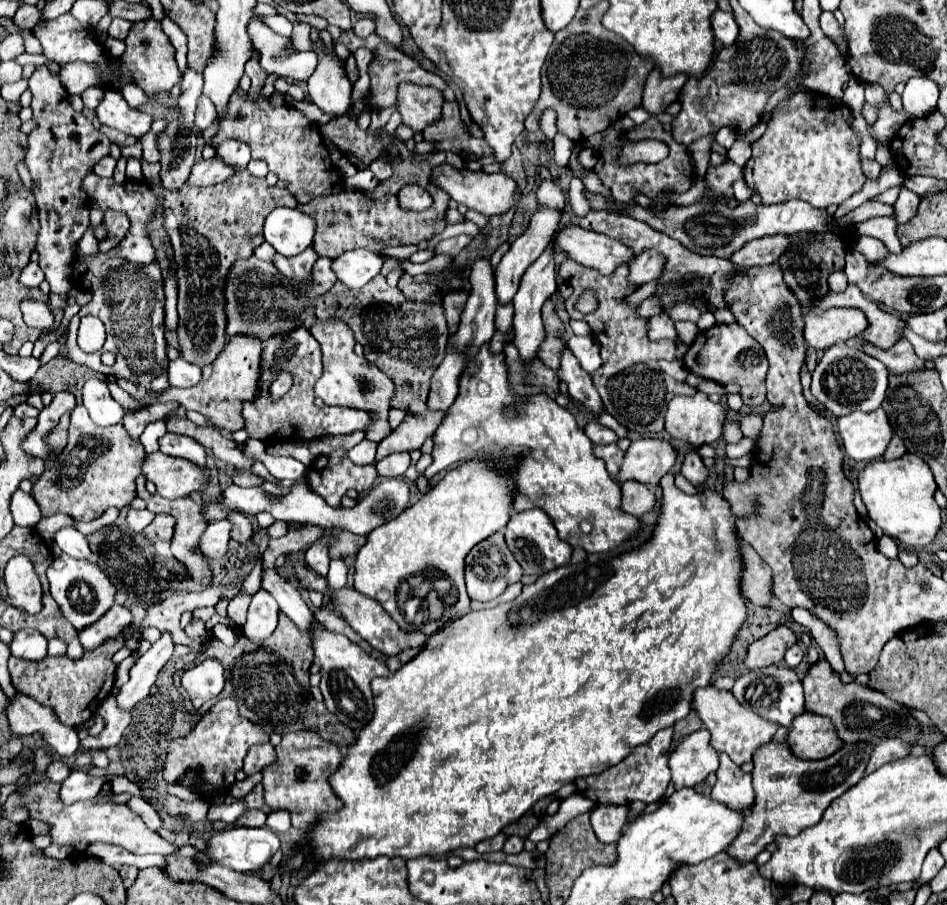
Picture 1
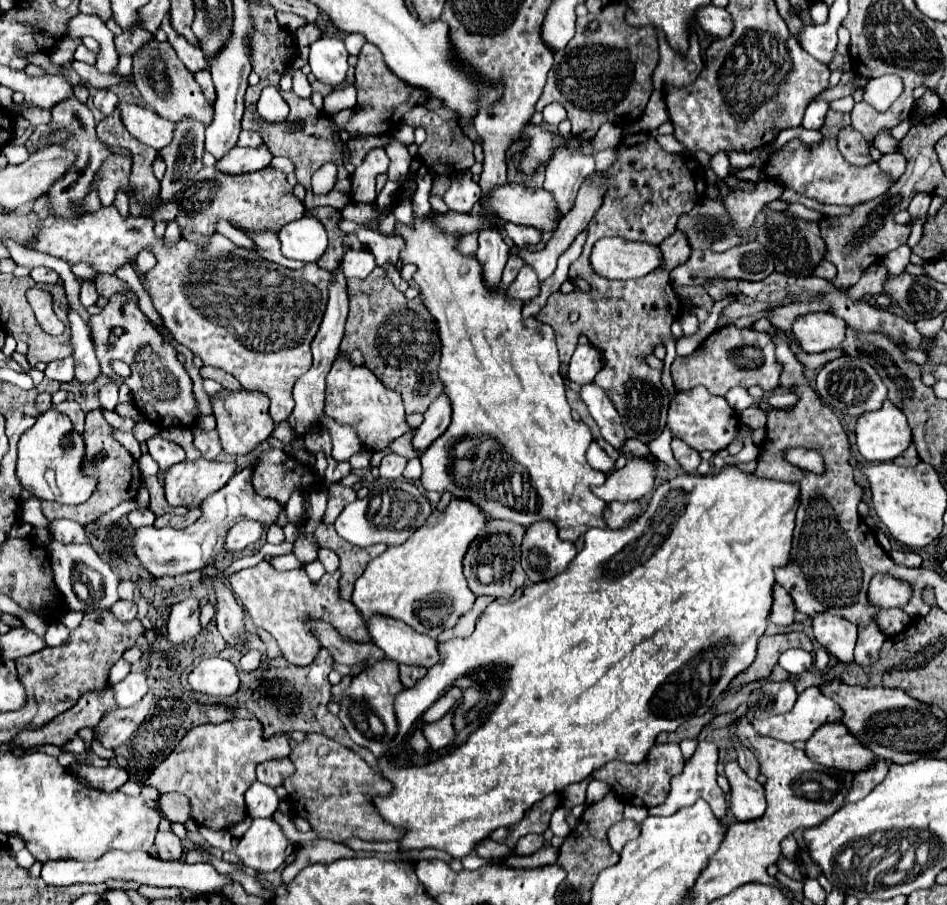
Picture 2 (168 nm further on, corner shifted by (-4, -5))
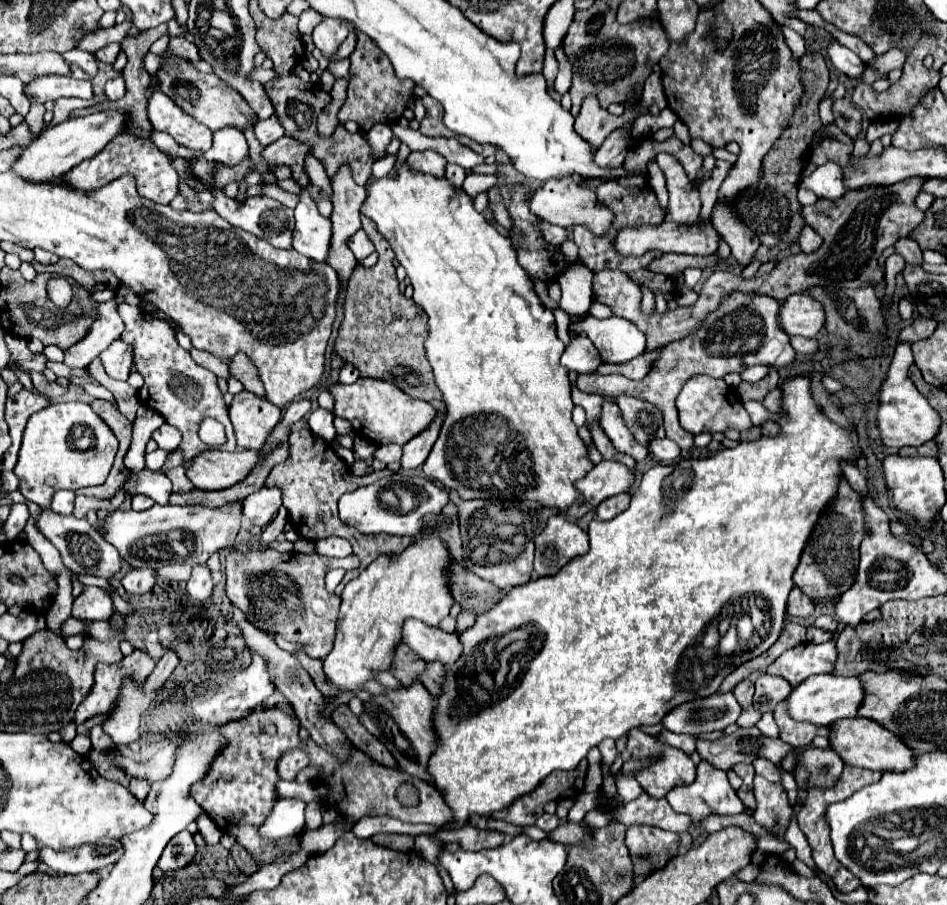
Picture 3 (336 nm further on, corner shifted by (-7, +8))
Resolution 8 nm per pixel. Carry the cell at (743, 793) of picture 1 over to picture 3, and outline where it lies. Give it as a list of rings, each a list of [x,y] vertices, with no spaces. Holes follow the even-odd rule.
[[[755,775],[753,785],[755,785],[753,793],[757,801],[753,819],[761,827],[773,827],[777,833],[785,833],[787,823],[793,815],[787,801],[787,791],[783,789],[781,783],[771,783],[761,775]]]

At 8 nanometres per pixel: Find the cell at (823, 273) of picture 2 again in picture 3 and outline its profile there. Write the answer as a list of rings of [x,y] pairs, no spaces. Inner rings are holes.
[[[805,227],[803,229],[803,235],[799,237],[799,245],[801,245],[801,249],[803,249],[805,255],[815,253],[821,247],[821,243],[823,243],[823,239],[811,227]]]

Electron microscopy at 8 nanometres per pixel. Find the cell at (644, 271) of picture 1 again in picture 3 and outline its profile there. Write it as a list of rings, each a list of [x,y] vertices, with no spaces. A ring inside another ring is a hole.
[[[659,153],[655,161],[667,181],[667,191],[669,191],[667,219],[683,225],[695,225],[701,211],[697,183],[687,179],[681,163],[675,157],[667,153]]]

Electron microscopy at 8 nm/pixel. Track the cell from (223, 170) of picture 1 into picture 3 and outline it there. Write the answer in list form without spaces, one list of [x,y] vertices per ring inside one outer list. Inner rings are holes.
[[[273,115],[273,117],[265,119],[265,121],[259,121],[255,125],[255,137],[263,147],[267,147],[273,141],[277,141],[279,137],[283,137],[283,127],[281,127],[279,119],[275,119],[275,115]]]

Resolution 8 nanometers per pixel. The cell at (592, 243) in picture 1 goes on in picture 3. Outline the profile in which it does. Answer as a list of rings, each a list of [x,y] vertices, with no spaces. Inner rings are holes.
[[[665,219],[661,225],[643,225],[643,227],[625,227],[617,233],[613,241],[613,249],[623,257],[639,257],[647,251],[659,249],[661,253],[687,253],[687,255],[709,255],[717,251],[717,239],[719,233],[713,229],[713,225],[697,227],[697,225],[679,225]]]

